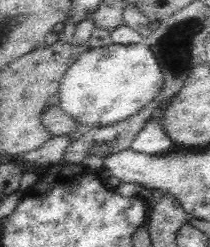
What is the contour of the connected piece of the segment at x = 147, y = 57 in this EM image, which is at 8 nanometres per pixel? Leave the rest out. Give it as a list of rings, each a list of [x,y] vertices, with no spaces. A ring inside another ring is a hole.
[[[144,43],[98,47],[85,51],[65,71],[59,83],[59,103],[65,114],[86,128],[105,127],[132,117],[161,93],[165,74],[155,52]]]

